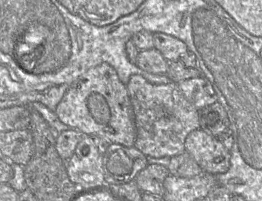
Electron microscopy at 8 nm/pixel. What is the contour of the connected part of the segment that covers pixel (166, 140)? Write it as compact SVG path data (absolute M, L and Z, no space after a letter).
M134 74L126 87L136 126L134 147L145 156L154 158L173 157L185 152L187 135L200 127L199 109L184 97L177 83L152 84L143 76Z

